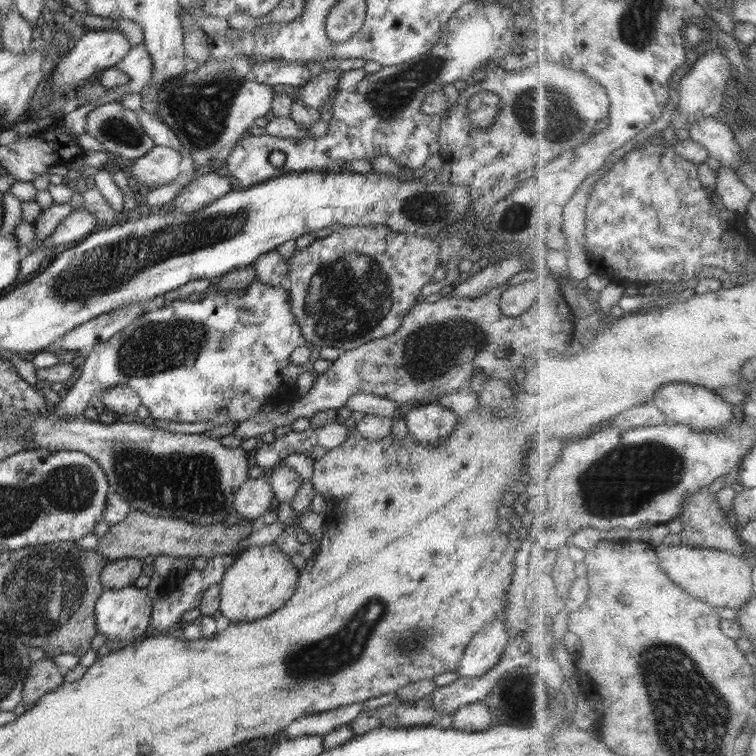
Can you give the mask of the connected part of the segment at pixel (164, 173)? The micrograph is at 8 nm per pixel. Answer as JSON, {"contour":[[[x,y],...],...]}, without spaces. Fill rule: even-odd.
{"contour":[[[155,145],[150,152],[131,162],[128,176],[133,176],[139,186],[143,184],[145,186],[145,192],[148,193],[154,188],[172,182],[180,174],[180,162],[182,162],[181,152],[166,146]]]}

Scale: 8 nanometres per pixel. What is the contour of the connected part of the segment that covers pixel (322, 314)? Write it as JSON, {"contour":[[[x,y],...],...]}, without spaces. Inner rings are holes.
{"contour":[[[384,224],[368,225],[368,226],[340,226],[330,234],[321,239],[316,239],[312,244],[302,250],[294,251],[292,259],[290,259],[288,278],[292,283],[292,288],[289,290],[290,310],[296,318],[296,322],[300,324],[302,334],[308,342],[320,349],[322,346],[332,346],[332,348],[340,348],[342,351],[358,348],[362,344],[373,341],[374,339],[384,338],[385,336],[394,334],[406,313],[417,304],[418,296],[421,294],[421,289],[424,284],[432,281],[432,275],[442,264],[439,256],[439,239],[434,239],[426,235],[417,235],[412,233],[394,232]]]}

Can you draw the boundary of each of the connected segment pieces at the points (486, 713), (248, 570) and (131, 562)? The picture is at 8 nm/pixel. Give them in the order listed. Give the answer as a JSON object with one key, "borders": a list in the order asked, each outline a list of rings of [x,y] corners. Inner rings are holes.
{"borders":[[[[476,701],[460,706],[451,716],[450,728],[462,732],[482,732],[490,727],[494,714],[490,714],[490,708],[483,701]]],[[[275,544],[247,548],[236,554],[235,562],[219,582],[219,610],[230,623],[265,618],[286,604],[296,590],[298,578],[299,570],[291,562],[290,555]]],[[[124,558],[112,561],[100,572],[100,580],[106,589],[121,589],[134,585],[142,574],[143,560]]]]}

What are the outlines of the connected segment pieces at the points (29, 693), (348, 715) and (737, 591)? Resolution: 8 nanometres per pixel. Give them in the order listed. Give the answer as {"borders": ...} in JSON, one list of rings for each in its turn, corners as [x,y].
{"borders":[[[[45,656],[36,662],[32,662],[24,681],[23,704],[27,708],[33,706],[41,696],[44,696],[47,692],[52,692],[63,681],[63,676],[58,671],[58,667],[56,667],[51,656]]],[[[348,704],[348,706],[340,706],[328,712],[318,712],[312,715],[301,716],[292,721],[286,729],[284,736],[287,739],[295,739],[299,736],[321,736],[328,734],[330,731],[336,730],[339,726],[350,724],[360,712],[364,709],[361,704]]],[[[686,540],[678,546],[662,546],[657,549],[661,559],[660,567],[681,584],[686,591],[716,606],[717,608],[740,609],[750,602],[754,595],[754,567],[748,558],[737,556],[722,549],[696,547]]]]}

